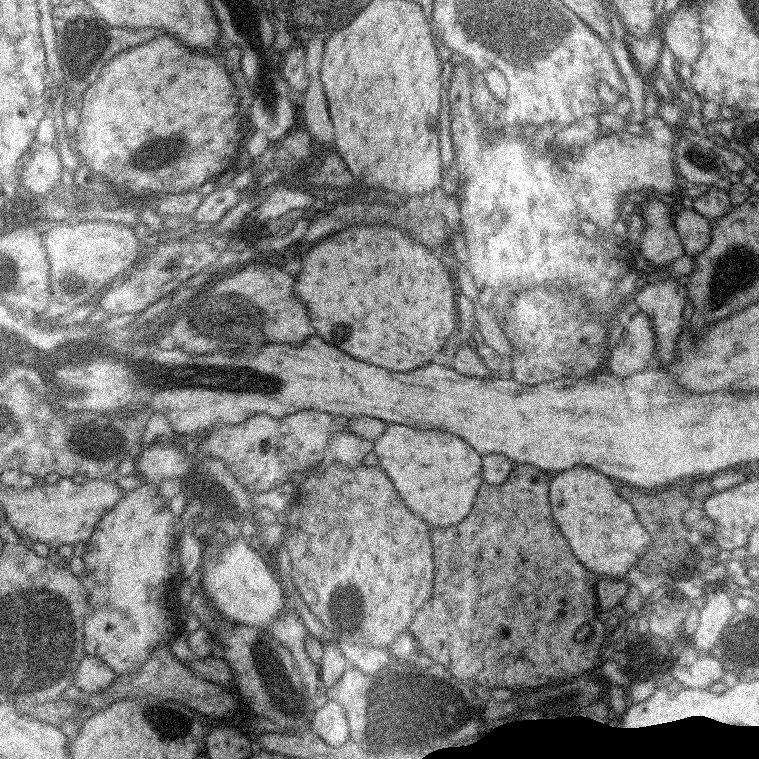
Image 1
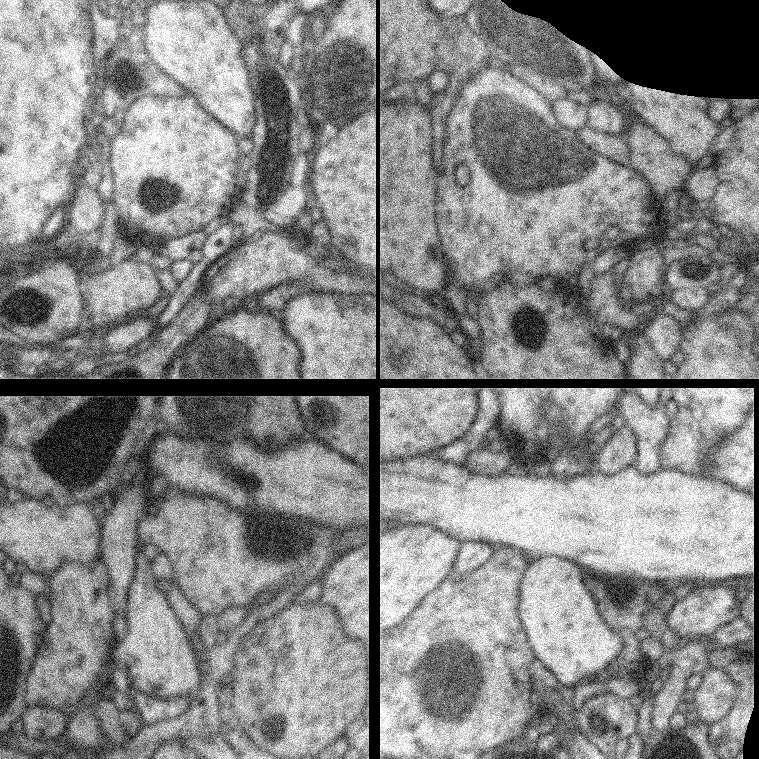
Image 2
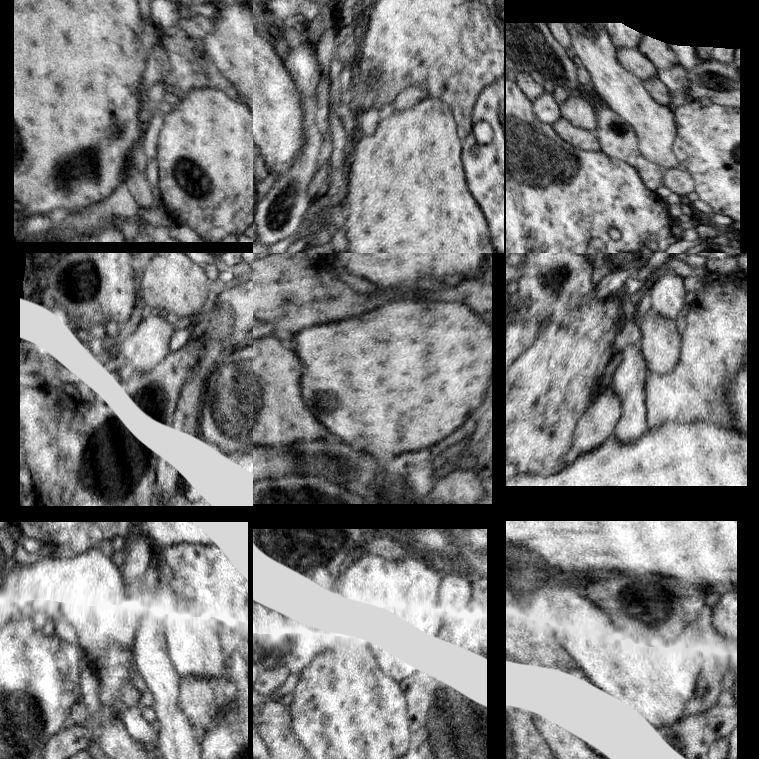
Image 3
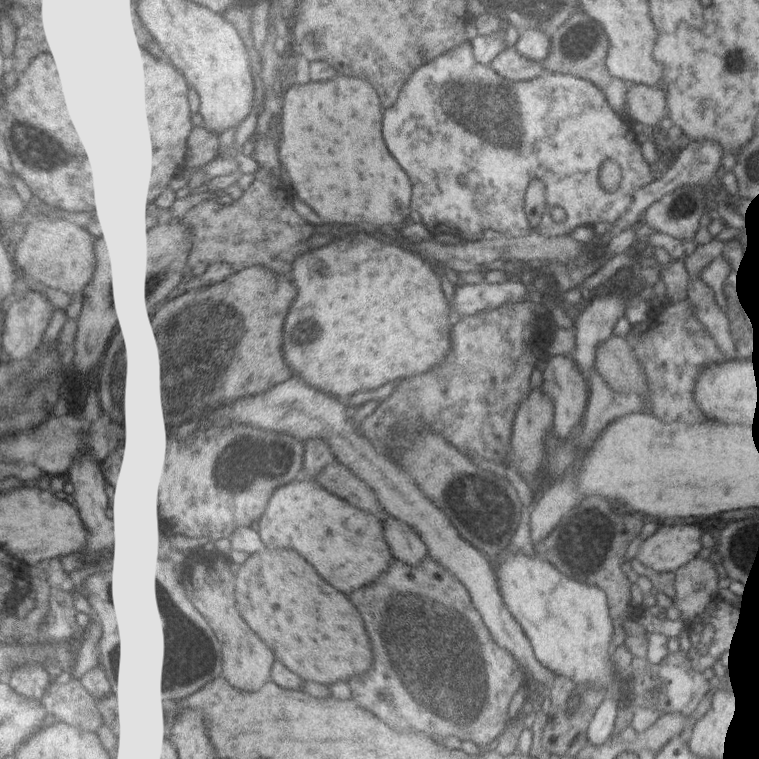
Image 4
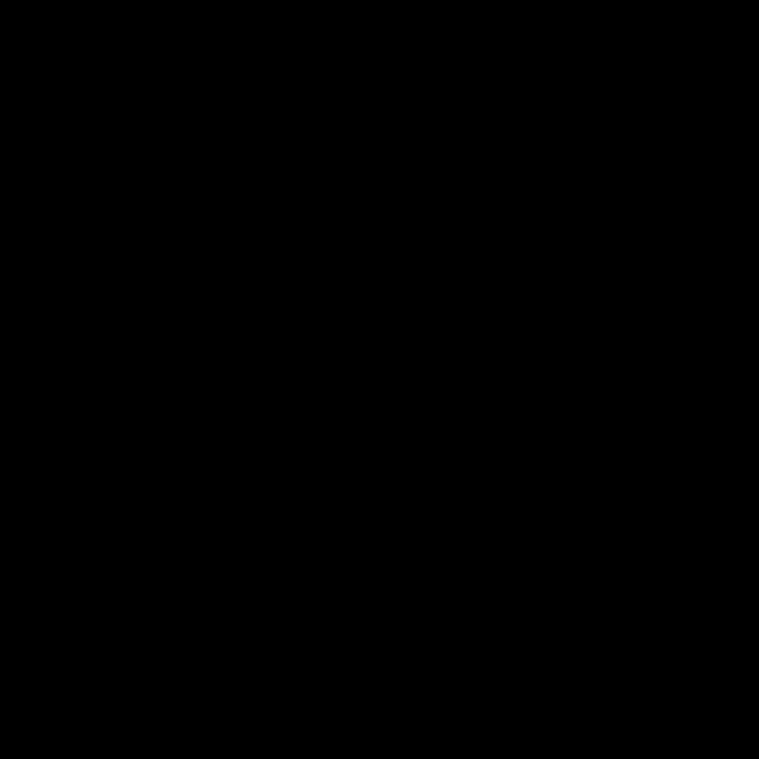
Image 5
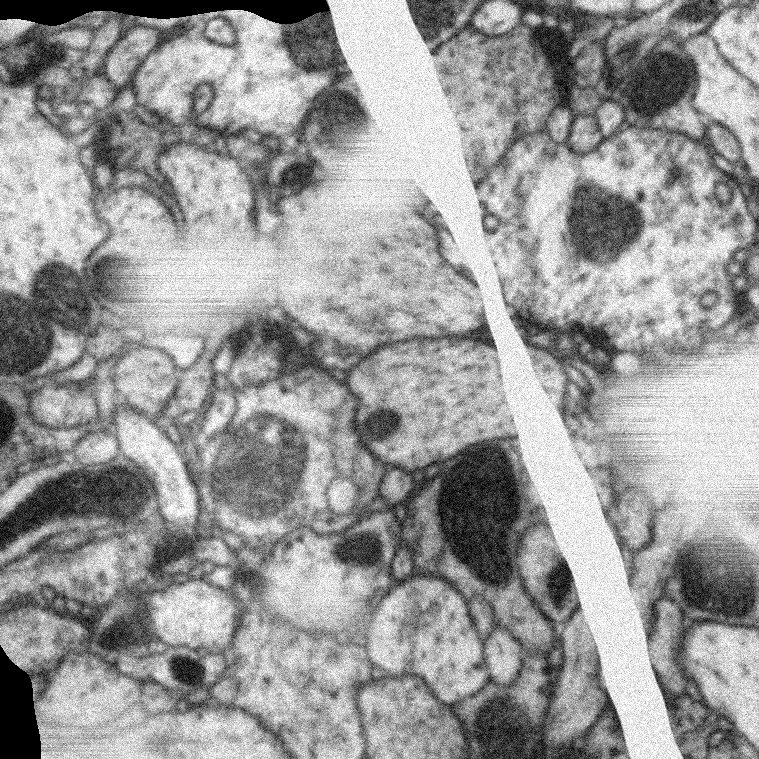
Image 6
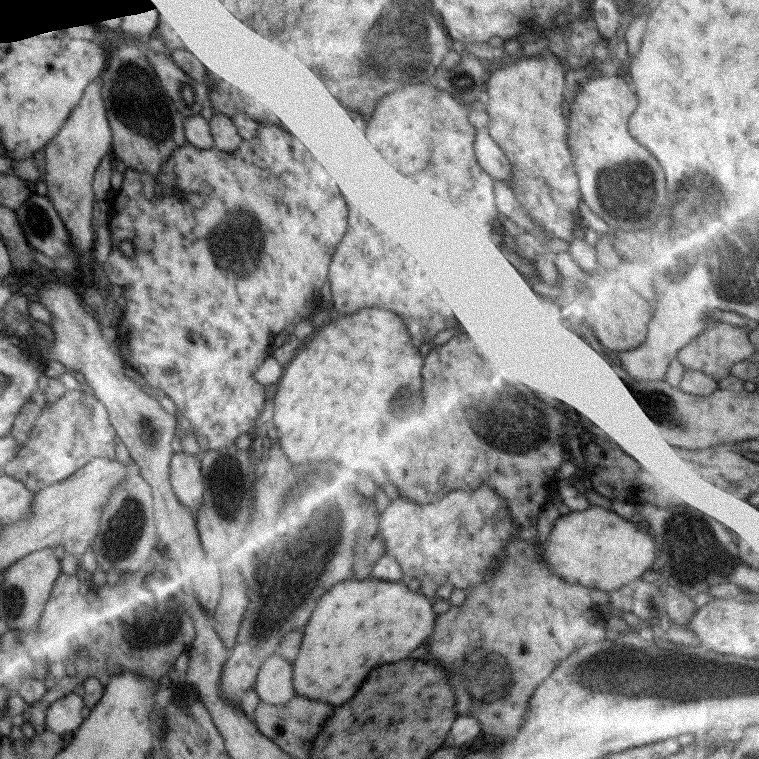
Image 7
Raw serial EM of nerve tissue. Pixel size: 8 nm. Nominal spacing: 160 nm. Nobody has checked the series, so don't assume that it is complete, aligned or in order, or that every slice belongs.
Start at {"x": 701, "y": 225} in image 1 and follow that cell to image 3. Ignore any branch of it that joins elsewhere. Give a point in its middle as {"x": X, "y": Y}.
{"x": 668, "y": 296}

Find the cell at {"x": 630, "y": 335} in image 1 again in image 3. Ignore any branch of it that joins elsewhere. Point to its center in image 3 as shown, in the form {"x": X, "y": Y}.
{"x": 599, "y": 421}

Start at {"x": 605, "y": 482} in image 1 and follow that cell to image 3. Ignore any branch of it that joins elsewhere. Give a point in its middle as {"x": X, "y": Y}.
{"x": 646, "y": 672}

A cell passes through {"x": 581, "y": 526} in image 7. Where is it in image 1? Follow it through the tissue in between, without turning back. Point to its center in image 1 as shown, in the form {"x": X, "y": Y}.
{"x": 59, "y": 515}

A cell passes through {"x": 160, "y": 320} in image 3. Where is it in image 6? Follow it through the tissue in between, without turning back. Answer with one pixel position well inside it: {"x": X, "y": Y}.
{"x": 98, "y": 448}

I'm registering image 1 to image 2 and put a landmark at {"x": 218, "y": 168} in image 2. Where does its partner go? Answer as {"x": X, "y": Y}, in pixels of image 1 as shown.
{"x": 205, "y": 115}

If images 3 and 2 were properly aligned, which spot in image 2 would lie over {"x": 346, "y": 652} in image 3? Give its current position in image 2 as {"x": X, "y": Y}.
{"x": 312, "y": 627}

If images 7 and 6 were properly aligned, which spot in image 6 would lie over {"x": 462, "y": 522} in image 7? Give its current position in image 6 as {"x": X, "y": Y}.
{"x": 327, "y": 567}

